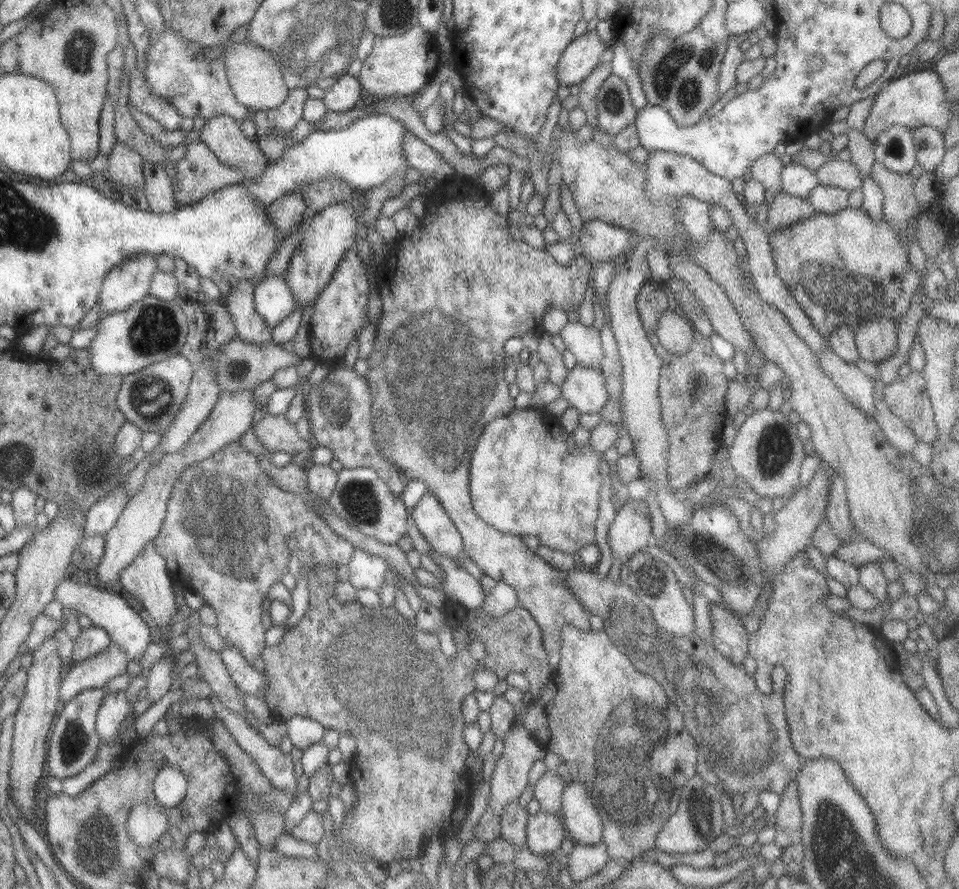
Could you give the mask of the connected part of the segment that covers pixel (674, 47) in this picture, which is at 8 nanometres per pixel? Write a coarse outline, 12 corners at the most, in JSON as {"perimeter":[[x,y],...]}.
{"perimeter":[[651,35],[637,66],[647,104],[677,126],[715,101],[727,38]]}

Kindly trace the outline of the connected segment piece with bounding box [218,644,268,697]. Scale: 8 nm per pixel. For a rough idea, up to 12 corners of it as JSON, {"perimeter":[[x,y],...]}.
{"perimeter":[[230,644],[218,653],[229,678],[249,696],[264,695],[268,678]]}

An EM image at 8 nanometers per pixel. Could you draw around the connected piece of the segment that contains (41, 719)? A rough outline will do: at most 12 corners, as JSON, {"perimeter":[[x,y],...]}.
{"perimeter":[[31,653],[13,713],[8,798],[23,820],[45,764],[62,661]]}

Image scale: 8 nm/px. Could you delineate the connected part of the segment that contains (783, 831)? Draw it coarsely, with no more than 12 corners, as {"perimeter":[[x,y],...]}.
{"perimeter":[[794,781],[778,797],[772,843],[800,842],[800,808]]}

